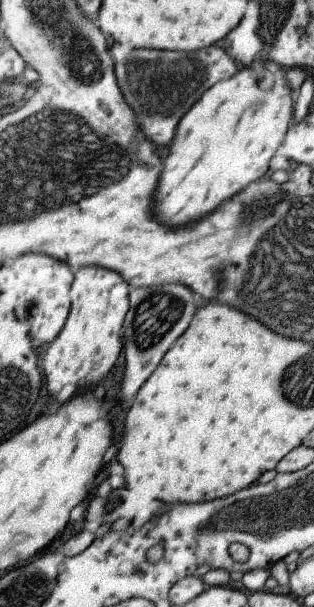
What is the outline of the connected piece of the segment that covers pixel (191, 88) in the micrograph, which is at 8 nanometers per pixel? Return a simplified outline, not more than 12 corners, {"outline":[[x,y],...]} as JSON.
{"outline":[[110,46],[146,139],[170,144],[184,113],[236,62],[218,46]]}

